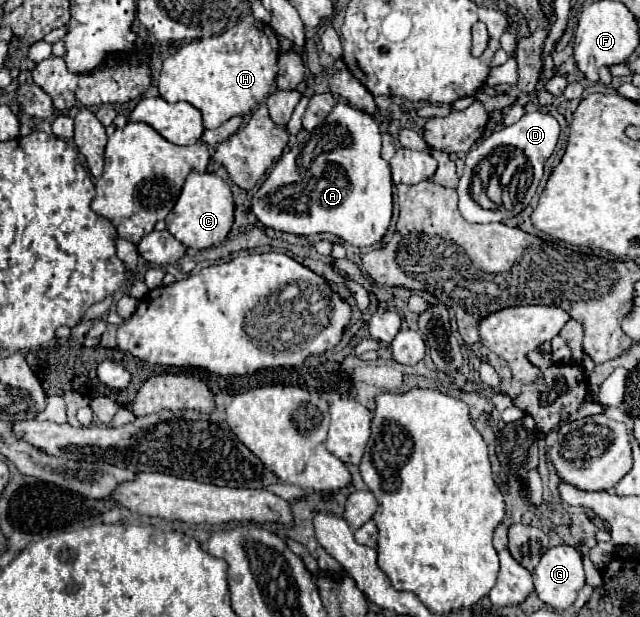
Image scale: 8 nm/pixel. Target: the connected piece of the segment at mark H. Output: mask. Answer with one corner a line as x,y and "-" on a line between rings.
247,16
237,26
225,30
223,34
189,42
183,48
179,48
173,56
169,56
161,68
159,96
167,102
183,100
193,104
203,116
203,128
215,130
233,116
247,116
273,92
273,82
277,76
277,56
277,34
273,34
269,24
257,22
253,16

